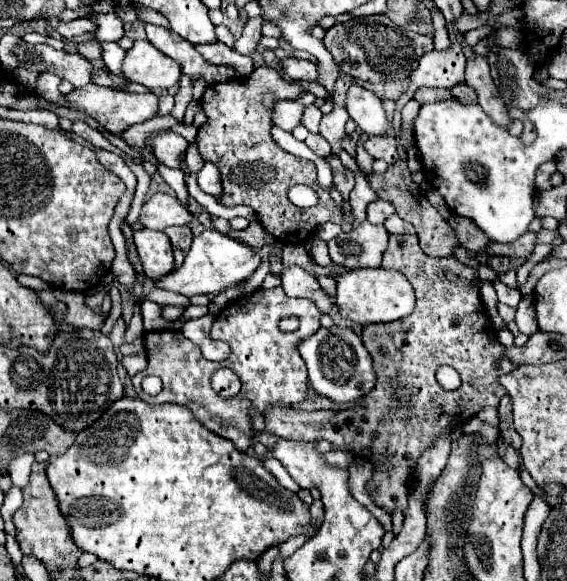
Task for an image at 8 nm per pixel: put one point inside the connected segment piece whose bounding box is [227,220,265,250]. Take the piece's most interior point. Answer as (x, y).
(253, 236)

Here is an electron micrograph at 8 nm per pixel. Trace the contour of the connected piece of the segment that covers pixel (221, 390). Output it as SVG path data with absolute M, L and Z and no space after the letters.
M227 368L217 370L217 372L213 374L211 384L213 384L213 390L215 390L219 396L225 396L225 398L229 398L229 396L233 396L233 394L237 394L237 392L241 390L239 376L233 374L233 372L227 370Z

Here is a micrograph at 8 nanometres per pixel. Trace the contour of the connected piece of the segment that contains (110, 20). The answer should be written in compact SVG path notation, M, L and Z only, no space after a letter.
M115 12L109 14L101 14L93 18L99 26L97 30L97 38L95 40L107 40L107 42L117 42L119 38L123 38L123 22Z

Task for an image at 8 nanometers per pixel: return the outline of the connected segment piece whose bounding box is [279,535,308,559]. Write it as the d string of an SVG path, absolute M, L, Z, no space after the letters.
M303 535L289 538L283 544L279 545L280 555L283 559L287 559L295 552L295 550L300 548L307 540L308 537Z

